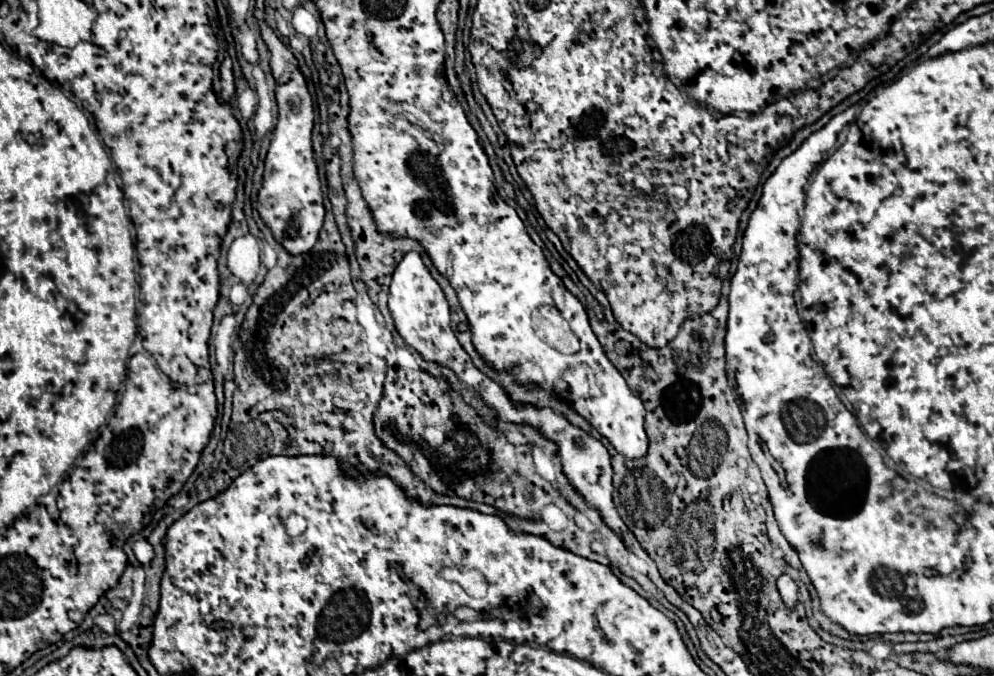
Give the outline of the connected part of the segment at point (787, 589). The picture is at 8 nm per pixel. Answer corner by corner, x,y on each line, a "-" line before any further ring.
783,574
779,580
777,580
777,588
779,588
779,594
783,598
783,604
787,608
795,608
797,606
797,600
799,600
799,594
797,594
797,584
787,576

